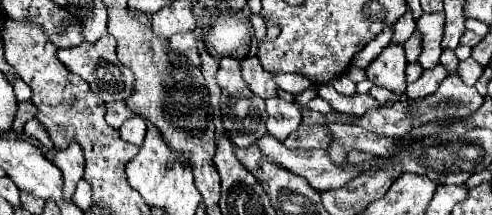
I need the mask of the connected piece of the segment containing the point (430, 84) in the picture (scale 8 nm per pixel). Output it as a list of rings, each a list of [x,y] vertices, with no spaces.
[[[436,65],[430,71],[424,71],[422,77],[414,83],[408,83],[406,89],[406,97],[408,99],[420,99],[420,97],[428,97],[432,93],[436,93],[436,89],[440,87],[440,81],[448,75],[448,71],[442,65]]]

